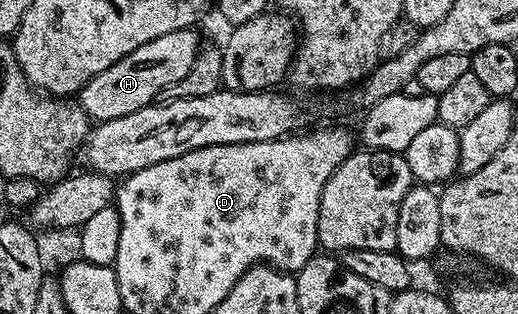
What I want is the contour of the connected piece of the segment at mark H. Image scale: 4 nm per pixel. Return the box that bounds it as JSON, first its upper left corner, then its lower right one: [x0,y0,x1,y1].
[77,27,201,122]

